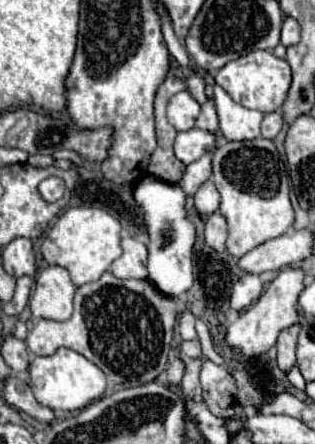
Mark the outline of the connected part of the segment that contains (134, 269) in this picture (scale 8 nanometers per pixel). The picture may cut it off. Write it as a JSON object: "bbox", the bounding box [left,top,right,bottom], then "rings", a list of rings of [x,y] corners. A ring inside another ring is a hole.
{"bbox":[110,236,148,280],"rings":[[[126,236],[122,238],[122,256],[118,260],[114,260],[114,264],[110,266],[110,272],[122,280],[128,278],[148,278],[146,272],[146,256],[148,250],[142,242]]]}

